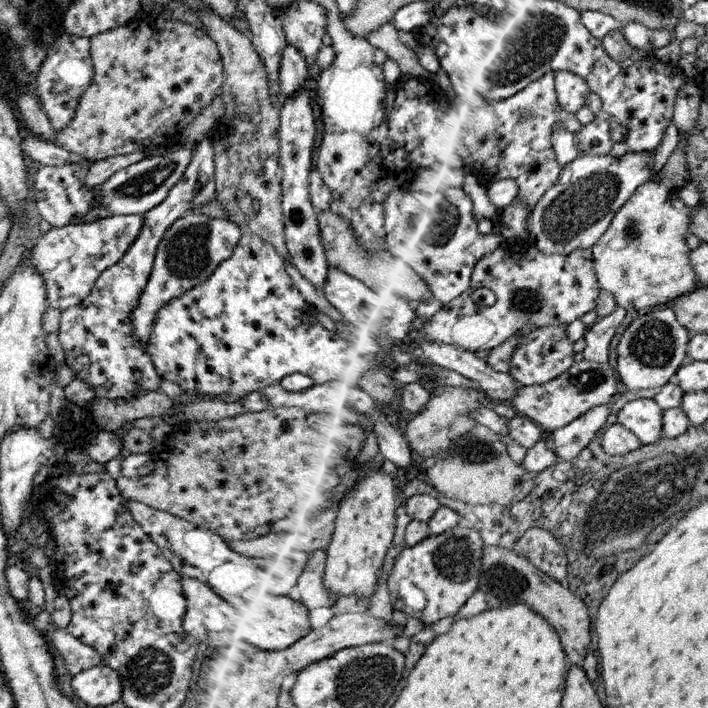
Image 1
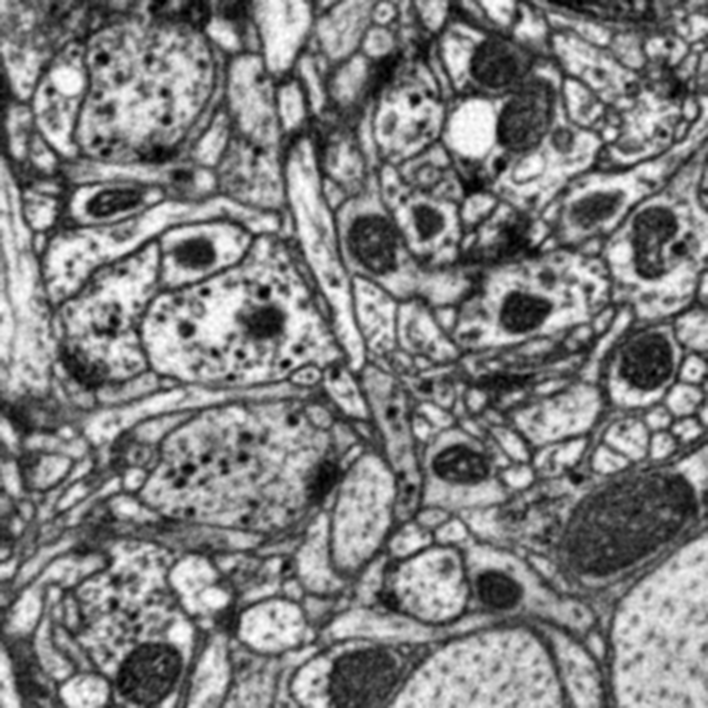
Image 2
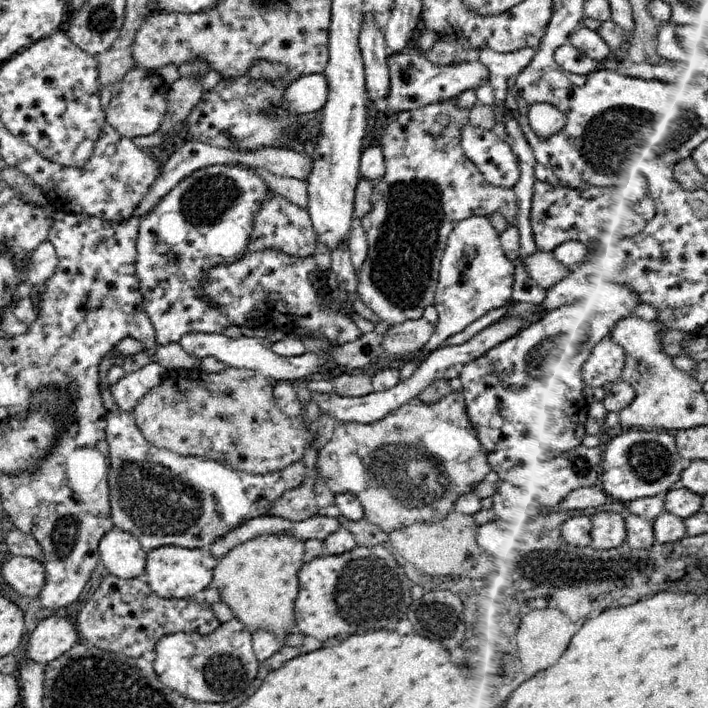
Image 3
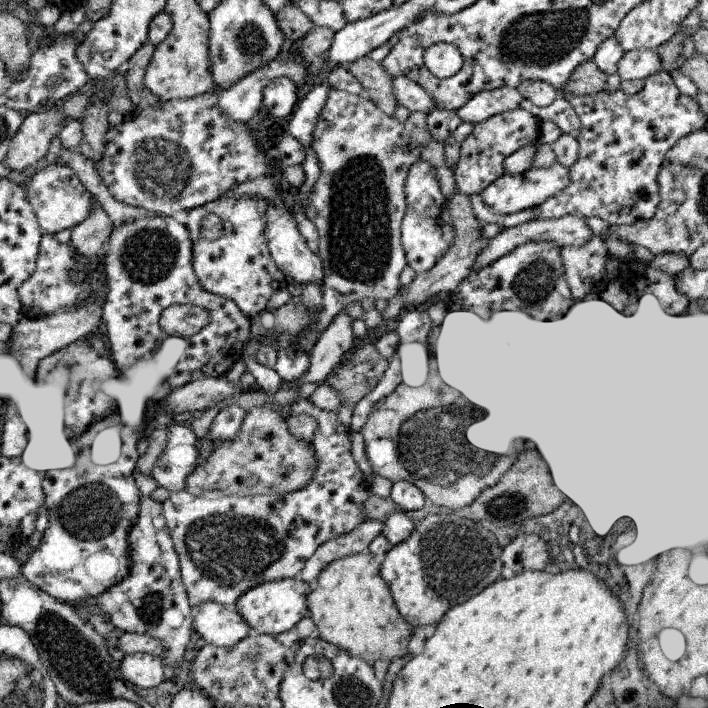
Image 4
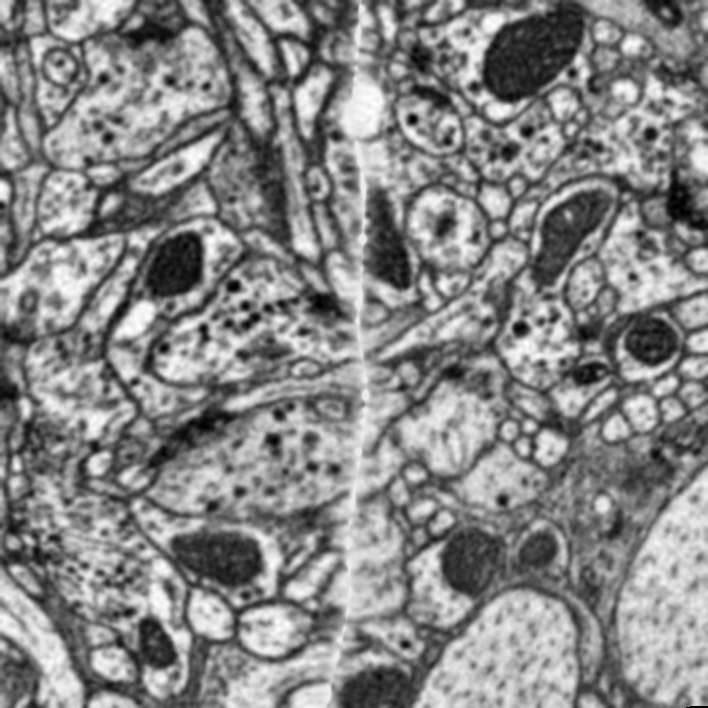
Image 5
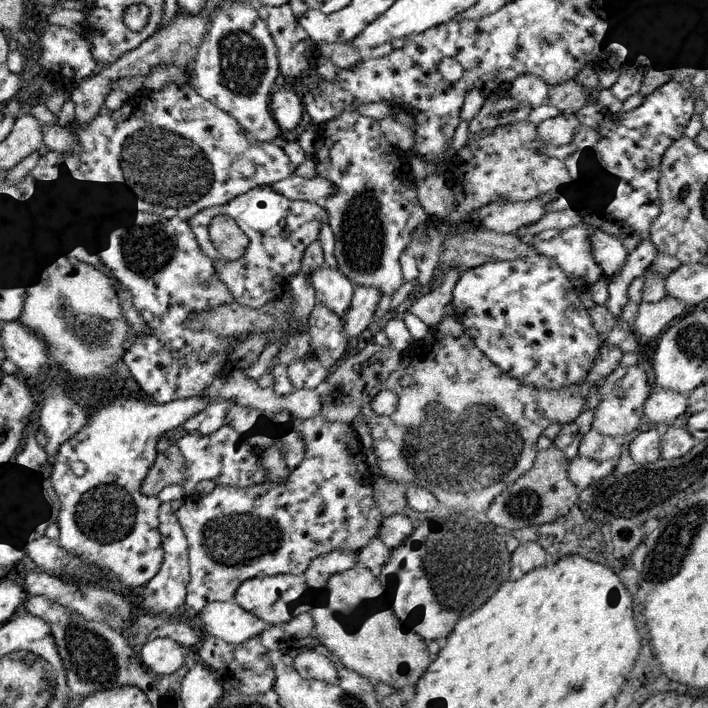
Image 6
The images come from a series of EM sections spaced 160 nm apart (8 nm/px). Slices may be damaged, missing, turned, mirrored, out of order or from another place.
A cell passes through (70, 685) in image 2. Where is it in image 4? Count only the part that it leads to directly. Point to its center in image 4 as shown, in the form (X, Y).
(144, 671)

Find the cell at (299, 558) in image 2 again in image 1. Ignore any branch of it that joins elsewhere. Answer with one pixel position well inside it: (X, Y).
(313, 595)

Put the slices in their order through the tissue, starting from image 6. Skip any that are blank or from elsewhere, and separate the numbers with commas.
6, 4, 3, 5, 1, 2

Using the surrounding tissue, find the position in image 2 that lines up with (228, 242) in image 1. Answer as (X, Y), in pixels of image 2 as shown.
(236, 247)

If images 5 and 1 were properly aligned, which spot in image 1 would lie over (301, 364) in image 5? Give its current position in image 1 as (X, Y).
(288, 376)

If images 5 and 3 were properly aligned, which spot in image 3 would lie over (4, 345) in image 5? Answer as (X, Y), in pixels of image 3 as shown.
(52, 208)

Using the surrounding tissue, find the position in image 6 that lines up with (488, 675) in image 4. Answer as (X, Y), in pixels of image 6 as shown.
(495, 686)

